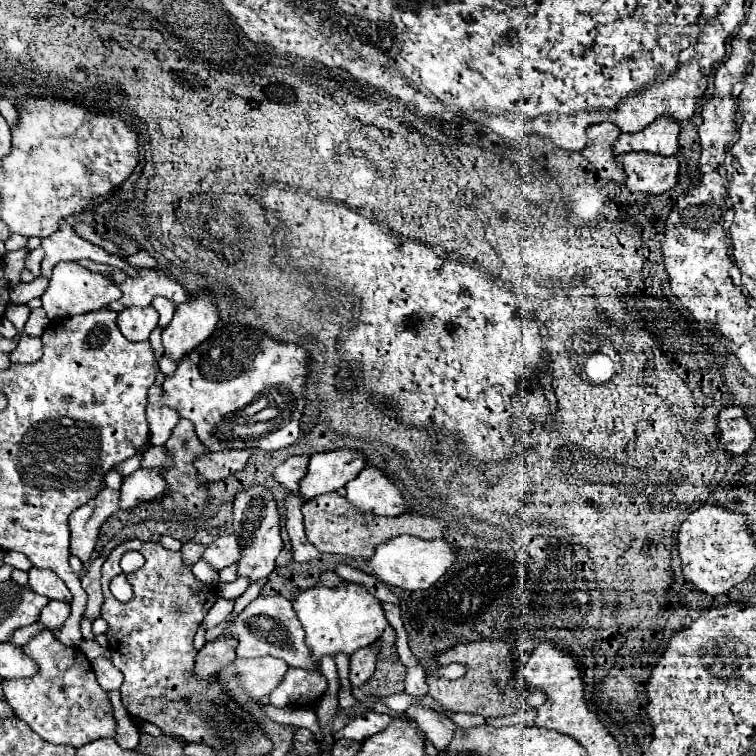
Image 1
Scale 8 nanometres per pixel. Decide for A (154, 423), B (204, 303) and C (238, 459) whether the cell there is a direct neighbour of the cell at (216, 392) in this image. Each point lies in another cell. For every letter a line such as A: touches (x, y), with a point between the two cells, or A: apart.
A: touches (167, 405)
B: touches (199, 344)
C: touches (231, 448)

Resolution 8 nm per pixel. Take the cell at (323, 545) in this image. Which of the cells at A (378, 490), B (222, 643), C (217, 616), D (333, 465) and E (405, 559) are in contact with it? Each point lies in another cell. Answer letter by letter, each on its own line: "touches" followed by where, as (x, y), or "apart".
A: touches (370, 512)
B: apart
C: apart
D: touches (320, 494)
E: touches (400, 536)

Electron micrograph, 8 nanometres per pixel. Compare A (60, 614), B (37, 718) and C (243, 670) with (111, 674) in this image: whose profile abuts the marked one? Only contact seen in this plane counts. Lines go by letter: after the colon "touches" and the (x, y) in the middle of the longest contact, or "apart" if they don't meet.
A: apart
B: touches (96, 678)
C: apart

